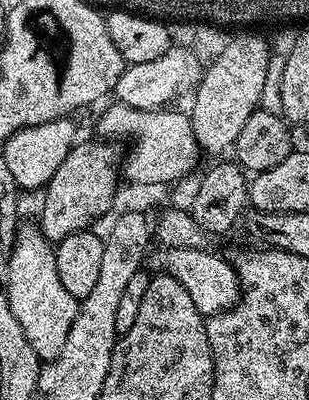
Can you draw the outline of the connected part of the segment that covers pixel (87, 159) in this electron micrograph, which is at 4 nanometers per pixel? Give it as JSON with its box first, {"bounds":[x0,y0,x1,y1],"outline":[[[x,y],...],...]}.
{"bounds":[42,140,120,243],"outline":[[[105,140],[75,144],[70,154],[44,188],[42,199],[42,234],[52,243],[62,241],[81,229],[90,229],[114,205],[120,181],[120,153]]]}

